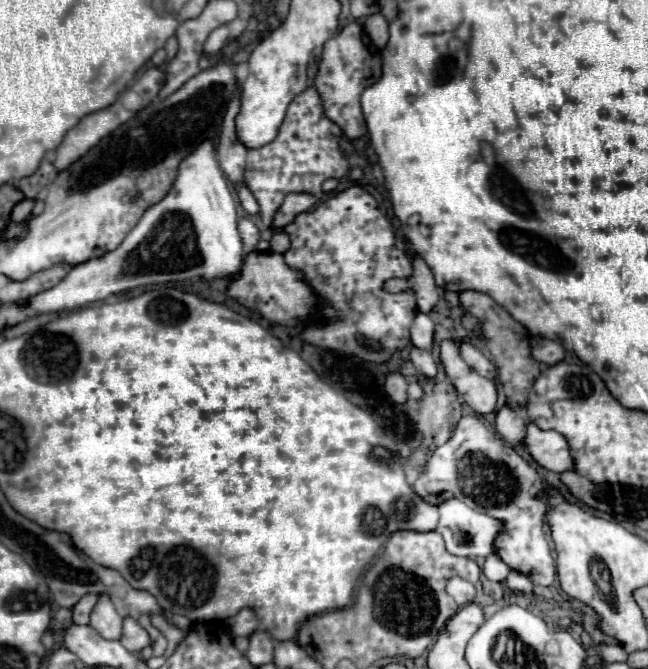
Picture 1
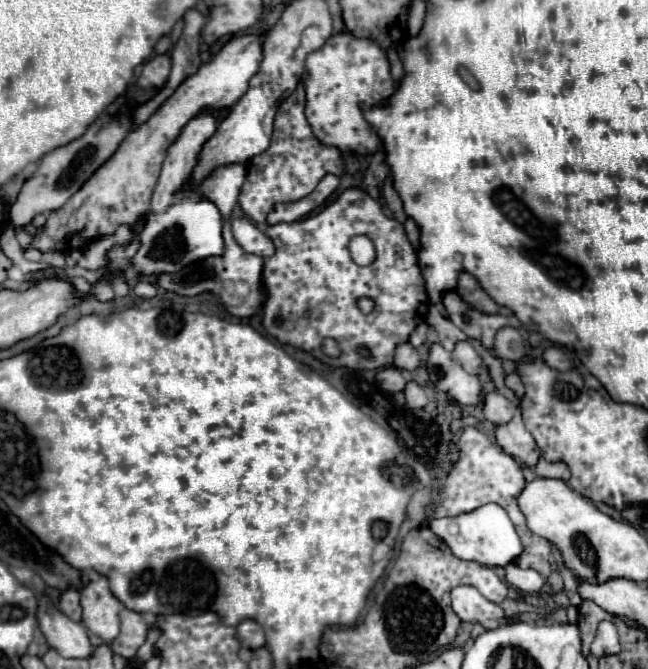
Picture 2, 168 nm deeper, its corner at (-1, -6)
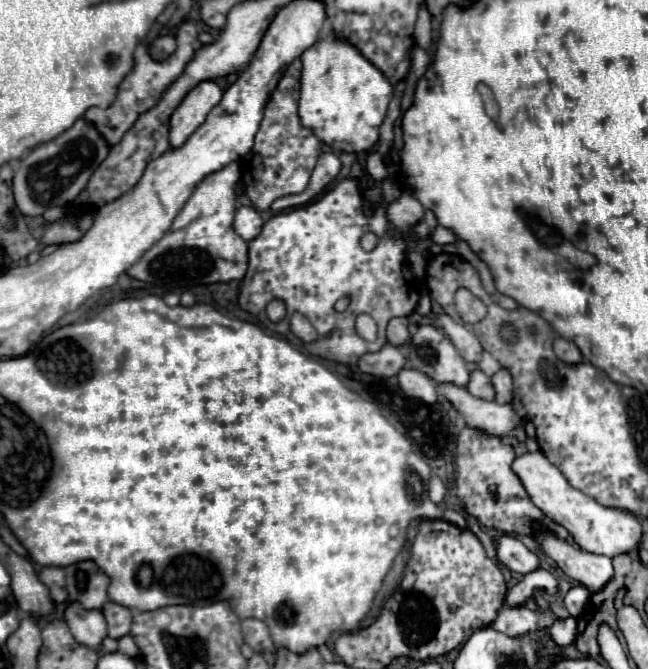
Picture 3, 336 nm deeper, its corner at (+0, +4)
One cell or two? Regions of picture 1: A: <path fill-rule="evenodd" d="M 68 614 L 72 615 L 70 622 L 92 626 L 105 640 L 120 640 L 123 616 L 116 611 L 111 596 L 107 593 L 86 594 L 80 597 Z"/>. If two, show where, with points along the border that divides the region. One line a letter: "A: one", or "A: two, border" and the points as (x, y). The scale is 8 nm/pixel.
A: two, border (97, 595), (95, 604), (88, 617), (89, 624)

